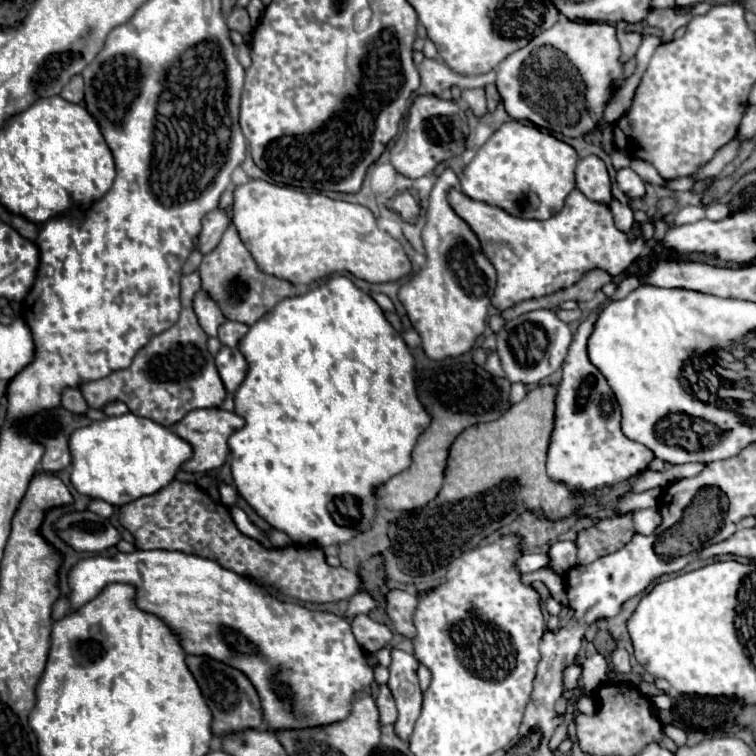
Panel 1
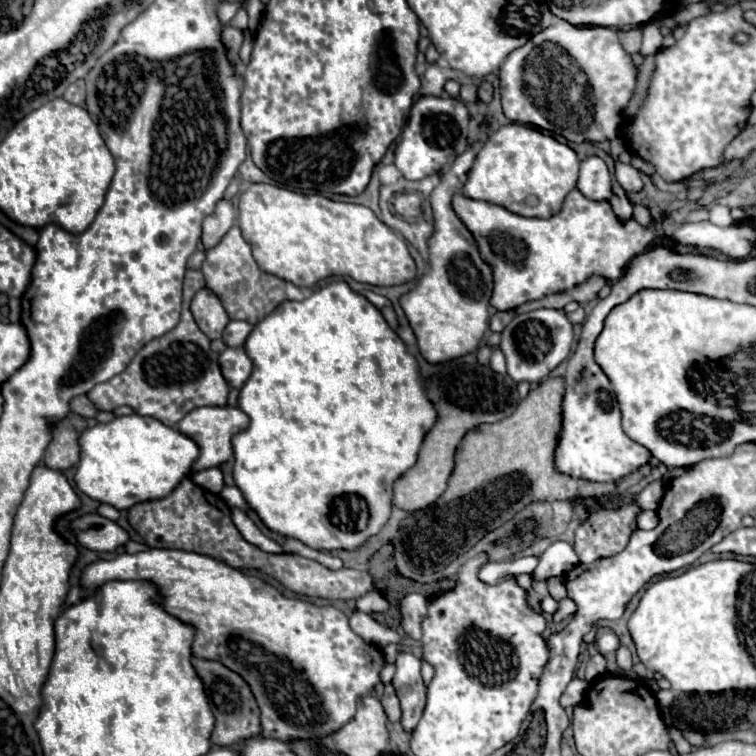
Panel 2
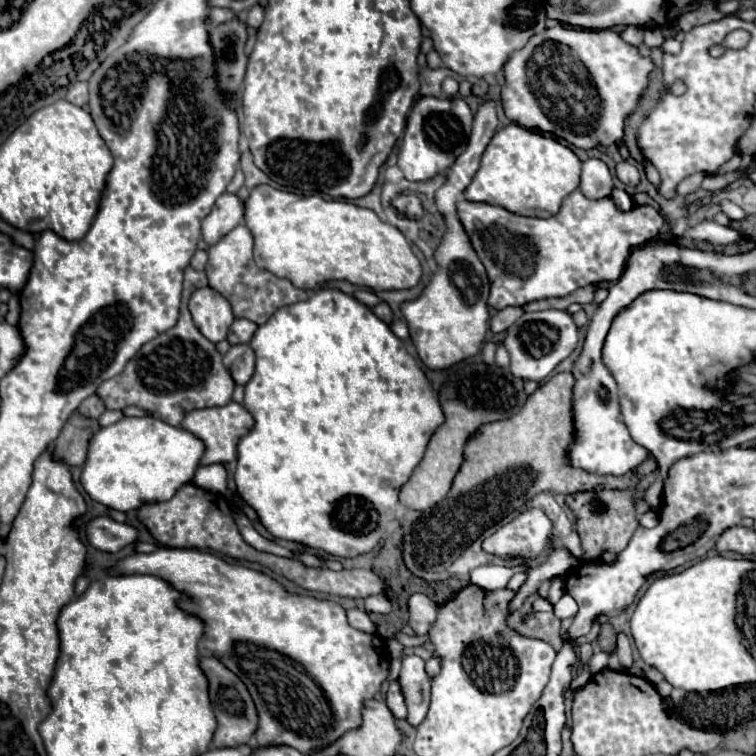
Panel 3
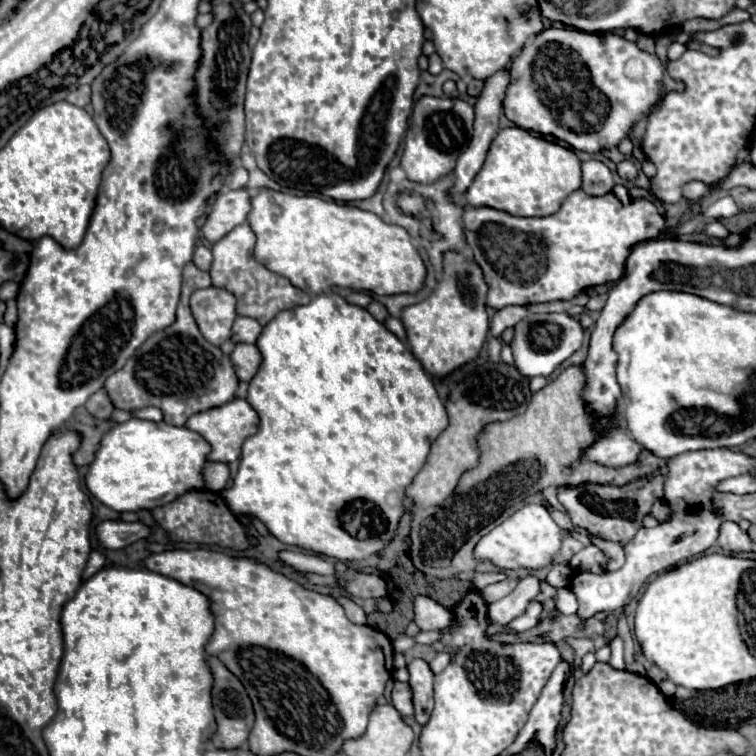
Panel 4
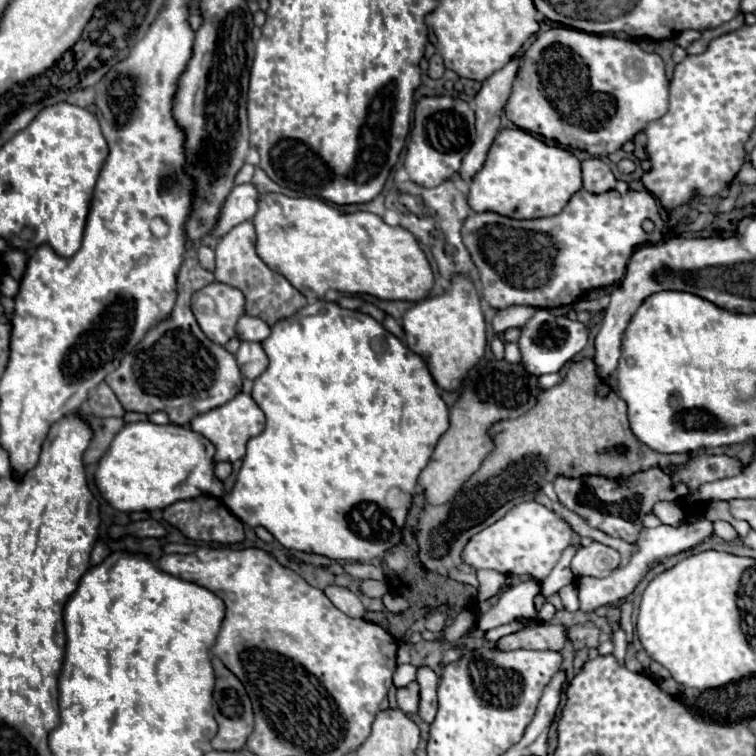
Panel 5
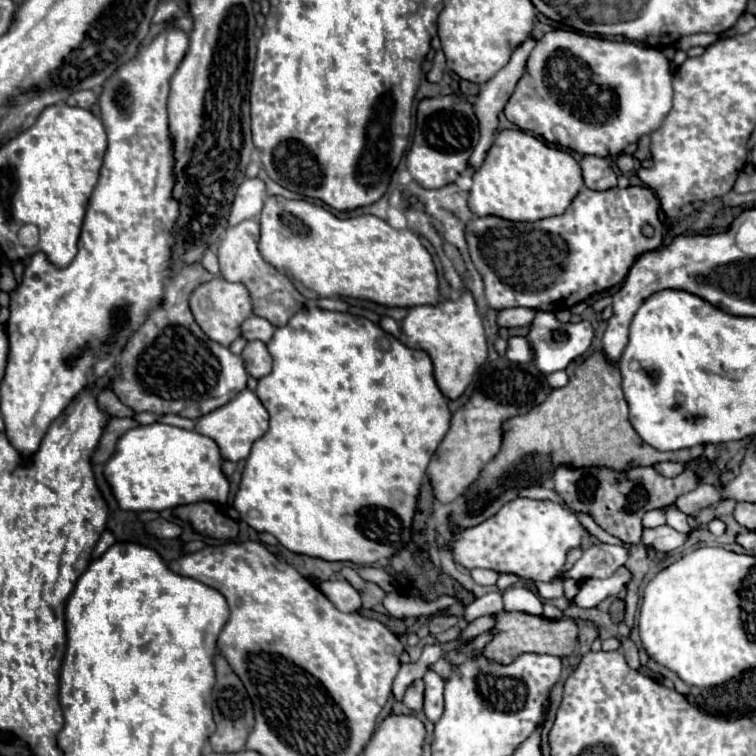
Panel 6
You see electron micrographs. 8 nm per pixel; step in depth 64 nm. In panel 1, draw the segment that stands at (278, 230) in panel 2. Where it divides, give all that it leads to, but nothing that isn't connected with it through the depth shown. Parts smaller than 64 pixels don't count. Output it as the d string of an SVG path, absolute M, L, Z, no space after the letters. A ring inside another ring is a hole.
M248 180L234 188L232 222L258 268L292 284L308 286L334 272L350 272L360 280L396 282L412 272L402 244L380 230L370 208L332 200L324 194L304 194L264 180Z

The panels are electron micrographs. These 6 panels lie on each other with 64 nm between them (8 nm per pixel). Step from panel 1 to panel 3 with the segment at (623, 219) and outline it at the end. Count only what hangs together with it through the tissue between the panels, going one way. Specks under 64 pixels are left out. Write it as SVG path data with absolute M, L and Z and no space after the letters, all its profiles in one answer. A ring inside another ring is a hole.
M614 189L611 198L614 198L614 202L620 210L630 210L633 207L632 197L625 190Z

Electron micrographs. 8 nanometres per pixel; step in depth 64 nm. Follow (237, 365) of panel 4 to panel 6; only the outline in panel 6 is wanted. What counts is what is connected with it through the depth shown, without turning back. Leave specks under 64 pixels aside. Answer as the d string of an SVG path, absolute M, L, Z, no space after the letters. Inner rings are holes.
M260 340L248 342L248 346L242 352L242 358L244 358L246 370L248 370L250 376L262 378L262 376L270 374L272 356L270 356L270 352L268 352L268 348L266 348L264 342L260 342Z

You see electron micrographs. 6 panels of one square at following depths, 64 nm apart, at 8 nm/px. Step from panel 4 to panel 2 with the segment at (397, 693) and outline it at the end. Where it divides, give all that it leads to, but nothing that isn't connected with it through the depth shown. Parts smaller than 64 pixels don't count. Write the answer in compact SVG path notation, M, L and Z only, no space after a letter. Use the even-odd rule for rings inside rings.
M386 684L386 690L384 690L384 696L382 696L382 706L386 710L386 716L390 722L398 722L402 718L402 708L400 708L400 700L394 692L394 686L392 684Z

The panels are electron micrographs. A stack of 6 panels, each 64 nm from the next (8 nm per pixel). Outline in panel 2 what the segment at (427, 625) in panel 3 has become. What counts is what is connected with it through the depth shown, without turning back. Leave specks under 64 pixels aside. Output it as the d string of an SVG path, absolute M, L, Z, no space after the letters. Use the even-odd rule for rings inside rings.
M408 594L402 600L402 628L414 640L422 638L422 620L426 618L428 598L422 594Z

